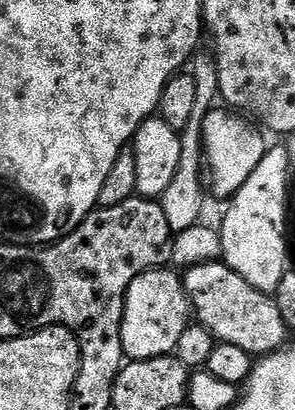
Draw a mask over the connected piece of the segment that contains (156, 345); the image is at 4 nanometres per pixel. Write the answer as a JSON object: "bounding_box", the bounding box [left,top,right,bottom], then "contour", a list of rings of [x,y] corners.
{"bounding_box":[121,267,193,361],"contour":[[[167,267],[150,269],[129,283],[121,327],[124,358],[144,361],[174,354],[177,339],[181,339],[181,331],[185,331],[192,320],[193,310],[191,302],[187,300],[187,292],[183,290],[182,276],[169,270]]]}

